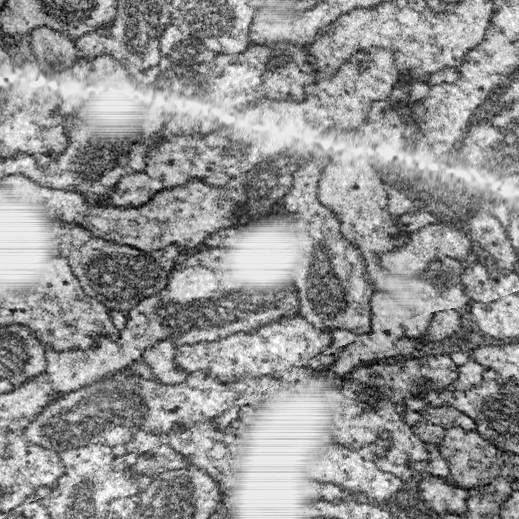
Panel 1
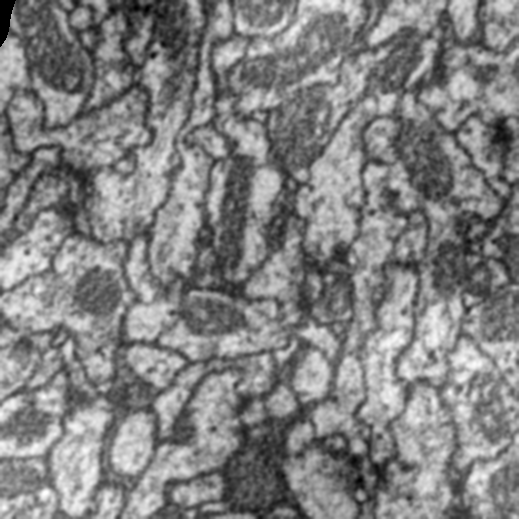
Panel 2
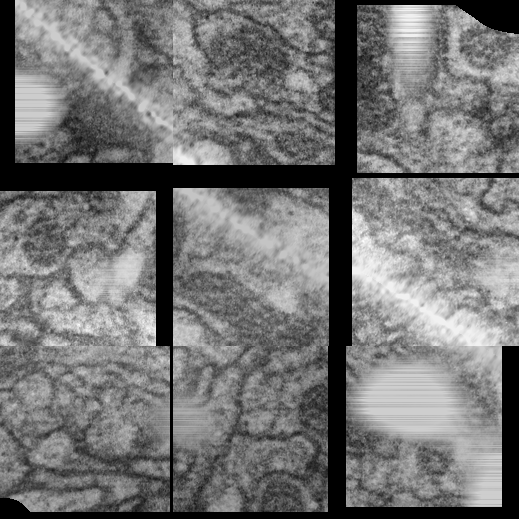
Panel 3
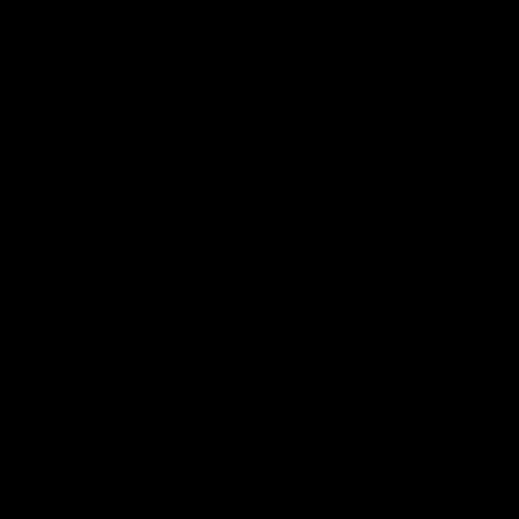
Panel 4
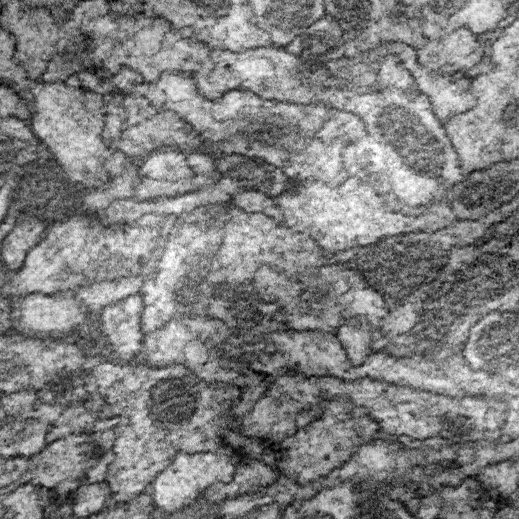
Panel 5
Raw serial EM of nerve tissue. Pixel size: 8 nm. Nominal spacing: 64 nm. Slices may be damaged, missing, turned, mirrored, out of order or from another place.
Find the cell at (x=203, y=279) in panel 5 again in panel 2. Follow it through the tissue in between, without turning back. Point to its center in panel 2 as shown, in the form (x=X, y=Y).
(x=210, y=323)

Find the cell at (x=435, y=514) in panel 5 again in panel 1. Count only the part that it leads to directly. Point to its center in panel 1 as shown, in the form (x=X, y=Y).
(x=122, y=508)

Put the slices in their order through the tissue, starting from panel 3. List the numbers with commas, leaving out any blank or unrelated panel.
3, 1, 2, 5

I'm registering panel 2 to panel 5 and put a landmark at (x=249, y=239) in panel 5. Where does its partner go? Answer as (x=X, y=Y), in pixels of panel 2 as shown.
(x=275, y=275)

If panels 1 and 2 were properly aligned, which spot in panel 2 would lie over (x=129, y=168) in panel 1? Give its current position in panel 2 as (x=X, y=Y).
(x=396, y=176)

